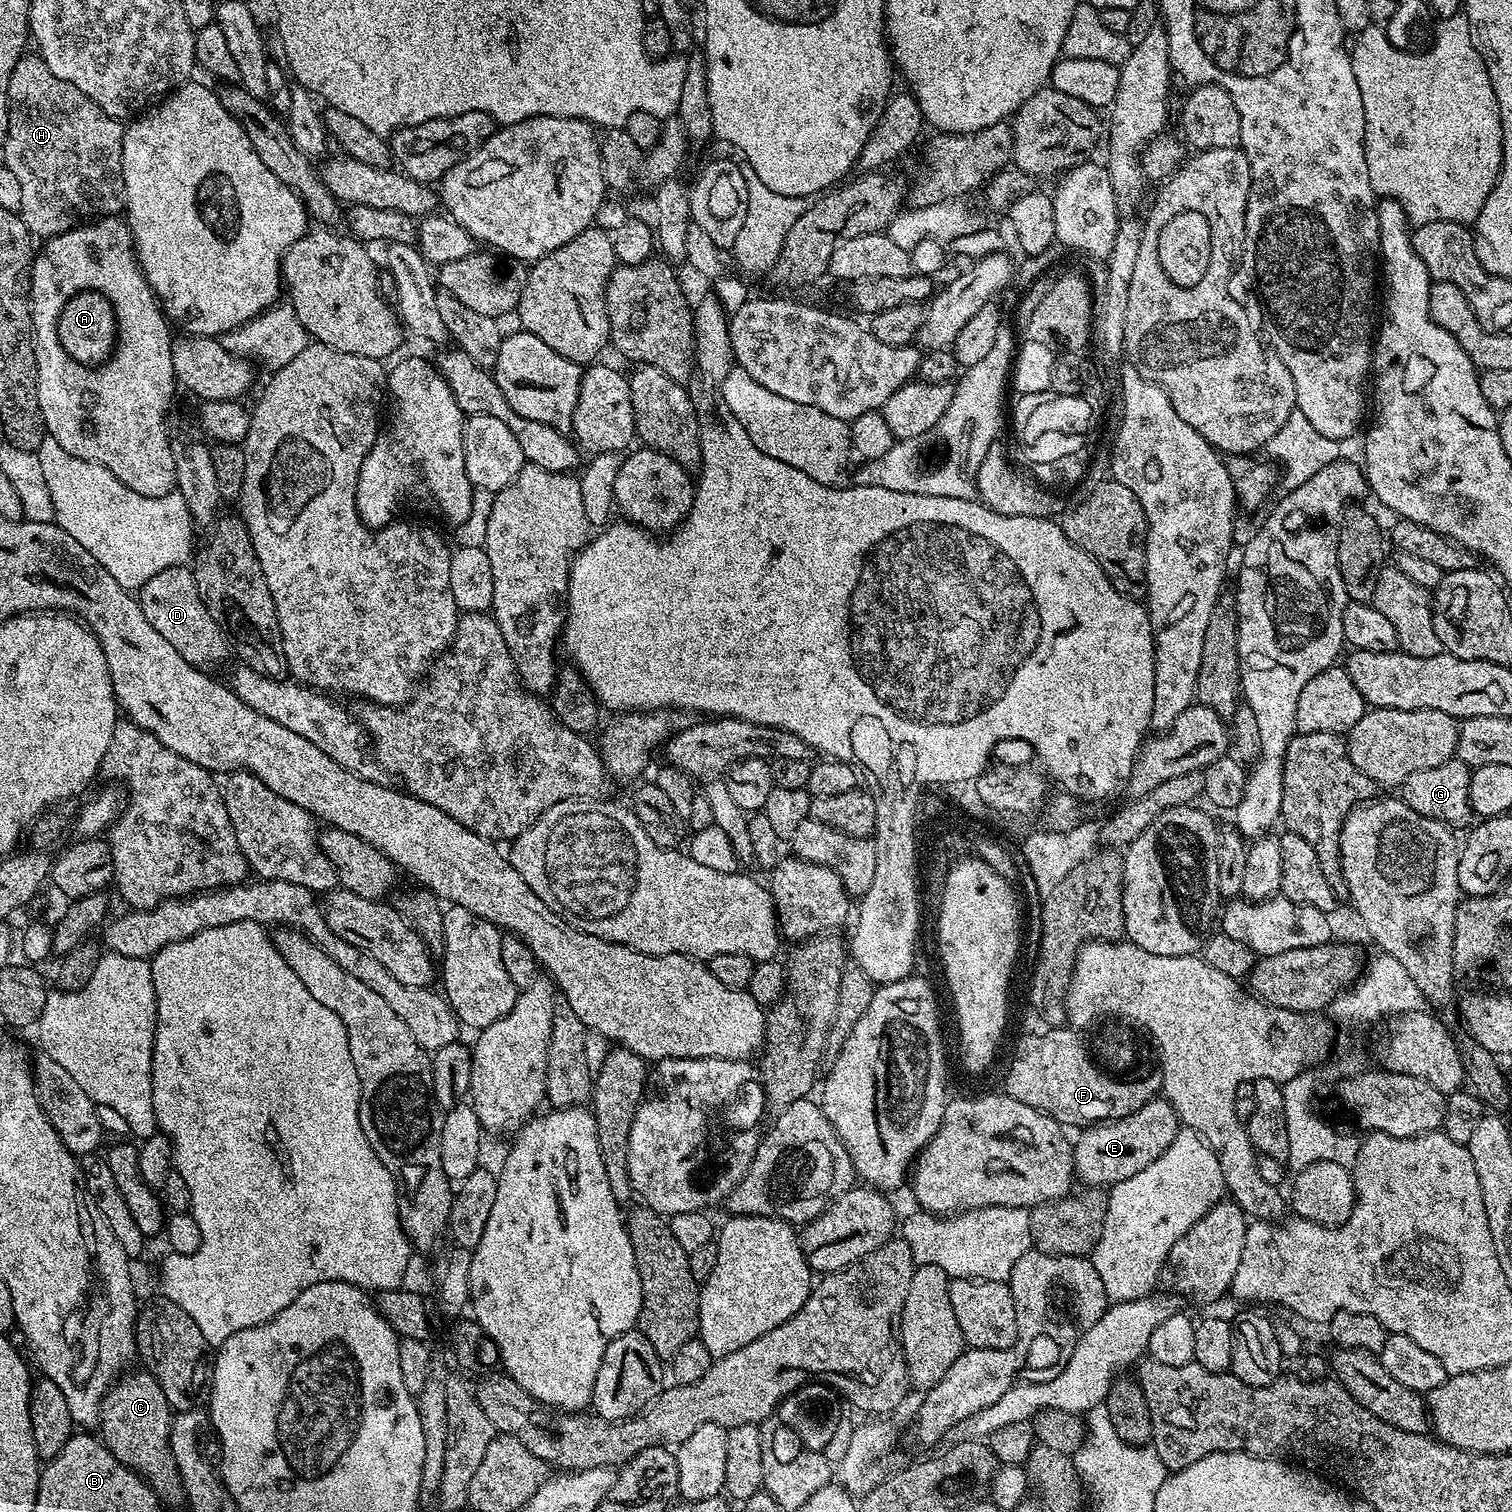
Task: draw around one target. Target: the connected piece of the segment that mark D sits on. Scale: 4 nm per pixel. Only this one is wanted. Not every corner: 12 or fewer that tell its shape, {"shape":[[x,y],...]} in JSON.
{"shape":[[191,567],[138,589],[146,622],[197,668],[230,656]]}

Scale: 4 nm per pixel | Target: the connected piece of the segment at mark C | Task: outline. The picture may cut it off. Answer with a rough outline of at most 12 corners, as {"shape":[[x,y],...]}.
{"shape":[[147,1372],[100,1407],[102,1443],[161,1505],[185,1503],[174,1410]]}

